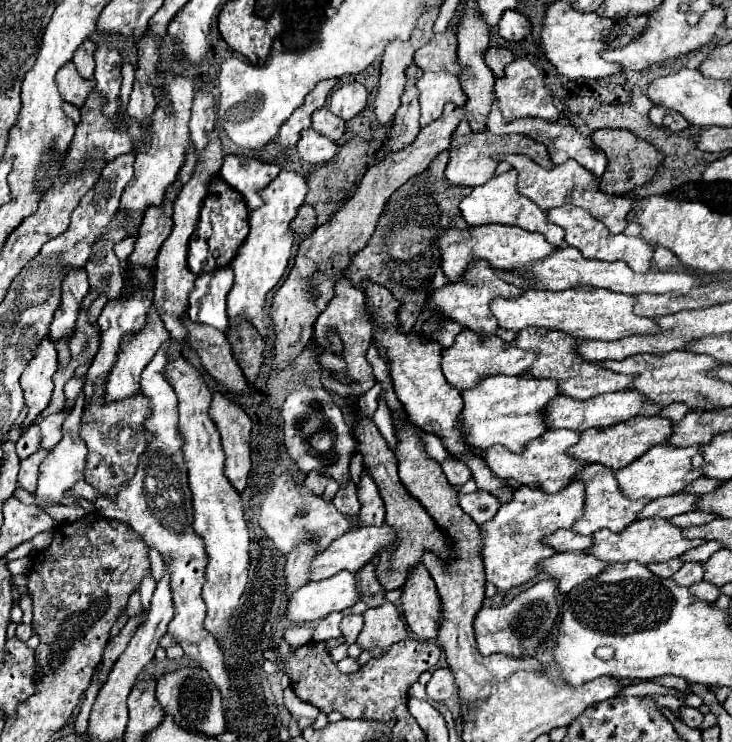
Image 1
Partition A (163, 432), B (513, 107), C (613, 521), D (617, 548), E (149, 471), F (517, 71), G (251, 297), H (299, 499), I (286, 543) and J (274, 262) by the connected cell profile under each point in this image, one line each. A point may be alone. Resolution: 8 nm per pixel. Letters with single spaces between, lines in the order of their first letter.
A E
B F
C
D
G J
H I

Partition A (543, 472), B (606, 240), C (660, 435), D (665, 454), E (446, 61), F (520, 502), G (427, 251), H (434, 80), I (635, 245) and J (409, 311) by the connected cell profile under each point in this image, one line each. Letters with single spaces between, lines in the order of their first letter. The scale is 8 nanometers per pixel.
A
B I
C
D
E
F
G J
H

